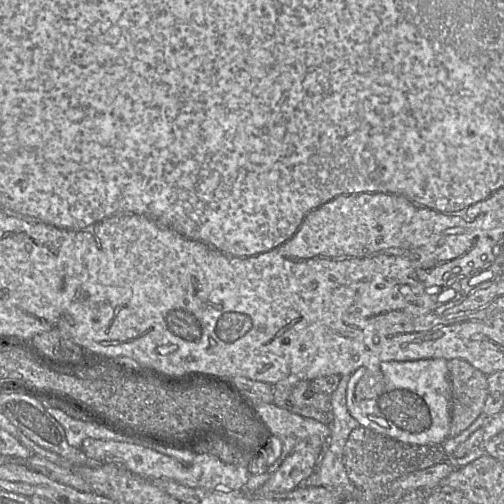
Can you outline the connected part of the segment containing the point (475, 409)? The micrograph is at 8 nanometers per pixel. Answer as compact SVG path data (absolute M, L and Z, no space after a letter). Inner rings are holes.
M462 359L447 363L452 393L449 437L466 430L482 413L488 396L487 376Z

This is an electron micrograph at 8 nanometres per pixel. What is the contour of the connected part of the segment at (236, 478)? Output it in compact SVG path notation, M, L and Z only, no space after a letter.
M86 438L80 449L89 458L107 463L117 463L141 478L169 478L192 488L240 490L251 477L245 466L228 464L208 454L197 454L191 463L184 463L154 449L127 442Z

